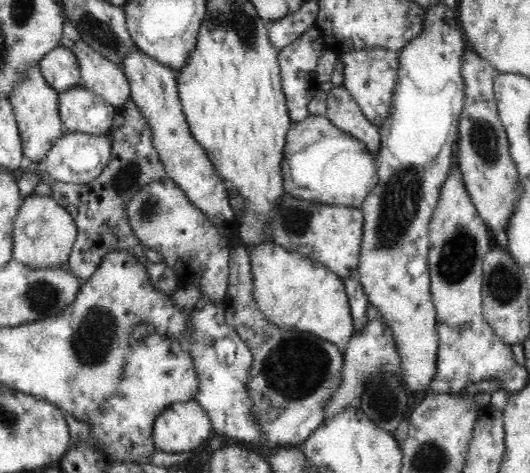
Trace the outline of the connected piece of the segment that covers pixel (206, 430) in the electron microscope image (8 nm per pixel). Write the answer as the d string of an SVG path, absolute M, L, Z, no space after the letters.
M195 400L171 404L154 422L151 437L158 452L192 452L216 435L209 416Z

